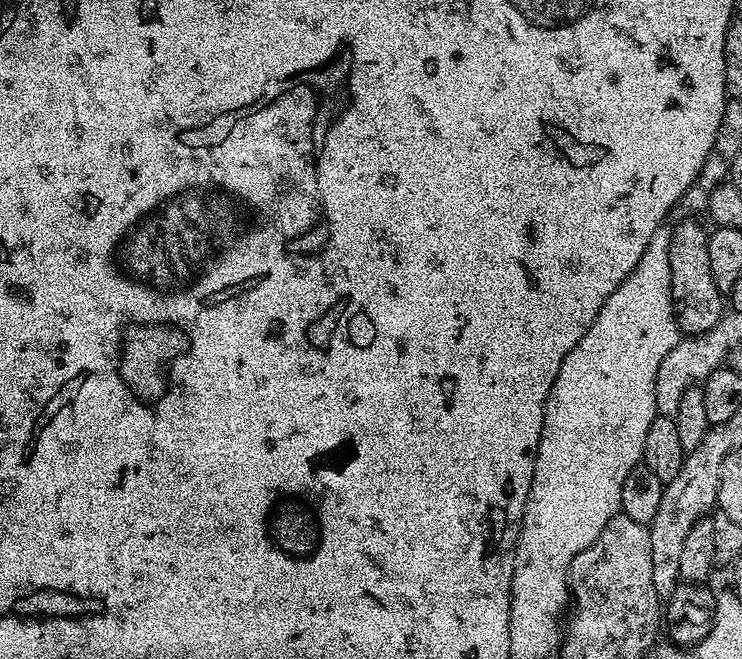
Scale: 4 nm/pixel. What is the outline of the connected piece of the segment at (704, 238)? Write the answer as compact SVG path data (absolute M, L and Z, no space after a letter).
M684 220L677 226L673 232L668 236L668 257L670 258L670 278L672 279L672 306L676 310L676 326L680 329L681 333L688 338L703 337L703 332L708 332L720 320L720 315L723 314L724 308L726 312L725 297L718 290L718 286L714 286L714 274L710 274L710 250L708 249L708 232L700 224L695 224L692 220Z

